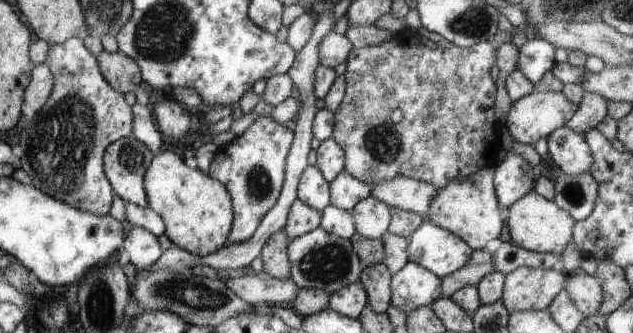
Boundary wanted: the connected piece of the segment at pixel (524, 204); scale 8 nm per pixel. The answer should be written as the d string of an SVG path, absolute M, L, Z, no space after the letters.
M535 189L515 201L508 209L507 228L511 242L521 248L536 253L563 253L569 240L573 238L577 221L555 201L545 199Z

